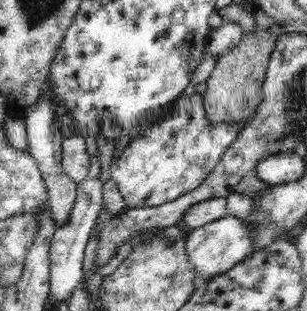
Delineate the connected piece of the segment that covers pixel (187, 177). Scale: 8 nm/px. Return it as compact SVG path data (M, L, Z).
M196 92L176 102L174 116L136 136L112 162L110 177L116 181L126 208L160 206L197 189L245 128L233 120L213 126L204 96Z

